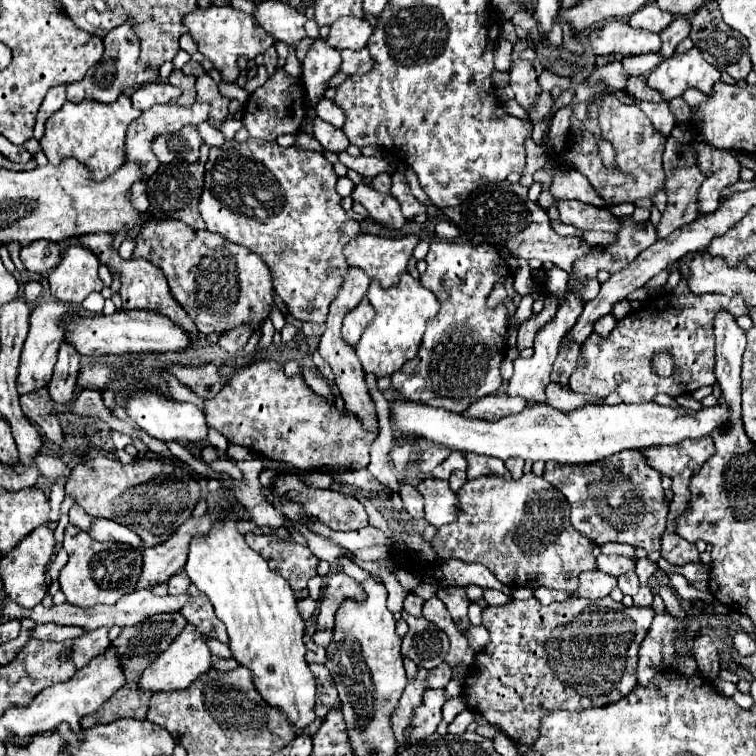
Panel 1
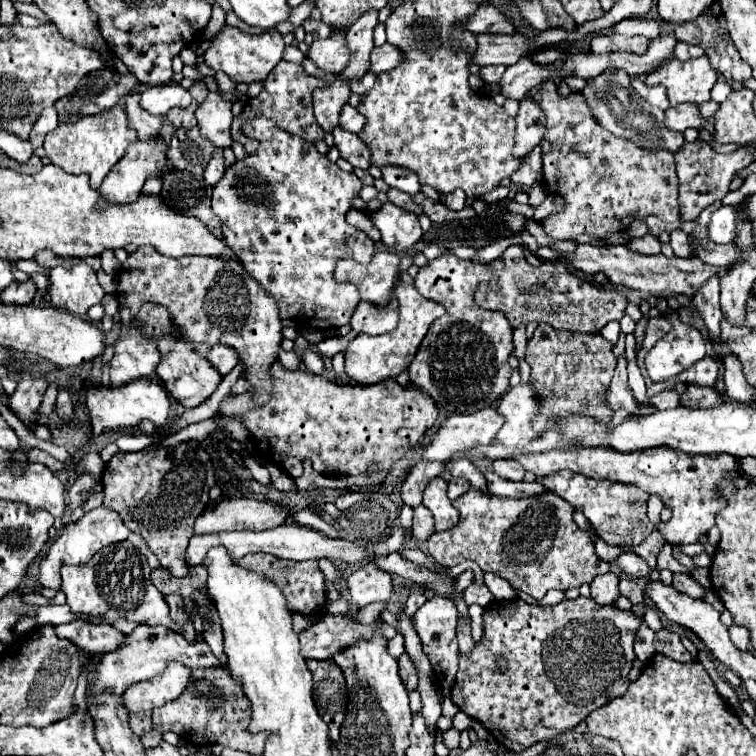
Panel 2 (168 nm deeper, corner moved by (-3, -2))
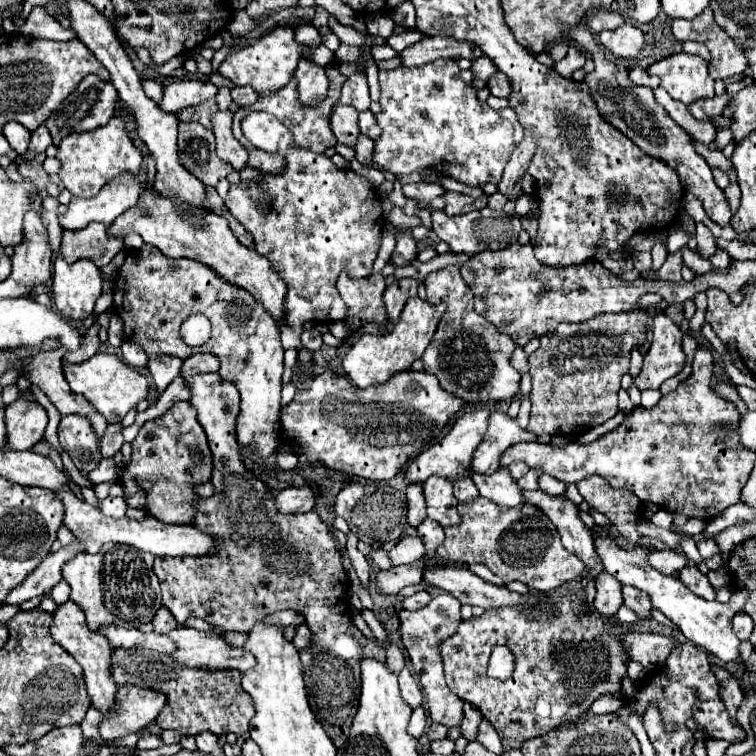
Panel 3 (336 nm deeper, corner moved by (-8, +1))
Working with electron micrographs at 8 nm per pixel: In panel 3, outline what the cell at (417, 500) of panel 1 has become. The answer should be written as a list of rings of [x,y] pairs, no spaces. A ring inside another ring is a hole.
[[[425,518],[425,520],[421,522],[421,526],[417,528],[417,534],[419,534],[419,538],[423,540],[423,544],[425,544],[425,548],[427,548],[429,552],[437,550],[437,546],[439,546],[439,544],[443,542],[443,538],[445,538],[443,528],[439,526],[439,522],[433,522],[431,518]]]

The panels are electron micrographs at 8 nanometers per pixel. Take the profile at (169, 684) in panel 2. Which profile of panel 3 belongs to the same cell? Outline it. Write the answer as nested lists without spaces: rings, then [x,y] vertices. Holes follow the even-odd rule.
[[[127,684],[119,688],[117,692],[117,712],[115,716],[101,722],[99,732],[105,740],[115,740],[125,734],[137,732],[151,724],[161,708],[165,706],[167,698],[165,694],[159,694],[159,690],[151,690],[145,686],[133,686]]]

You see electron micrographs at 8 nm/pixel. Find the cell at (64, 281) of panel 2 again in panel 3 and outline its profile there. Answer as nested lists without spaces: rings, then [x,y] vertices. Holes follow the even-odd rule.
[[[59,254],[53,262],[53,304],[67,320],[85,320],[101,296],[101,272],[91,260],[67,264]]]

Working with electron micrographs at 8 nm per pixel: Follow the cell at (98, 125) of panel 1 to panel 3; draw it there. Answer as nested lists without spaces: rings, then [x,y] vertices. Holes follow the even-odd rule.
[[[113,116],[111,122],[105,126],[97,126],[93,130],[85,130],[81,134],[69,134],[57,146],[57,158],[61,160],[63,168],[59,172],[61,182],[73,196],[91,198],[95,196],[113,176],[121,172],[139,172],[141,166],[141,150],[129,138],[125,128],[125,120],[121,116]]]

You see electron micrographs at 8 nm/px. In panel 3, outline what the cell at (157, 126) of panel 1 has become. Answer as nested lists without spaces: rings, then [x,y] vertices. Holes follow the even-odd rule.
[[[119,174],[107,182],[95,198],[77,198],[69,202],[69,210],[59,216],[59,224],[67,230],[81,230],[91,222],[111,224],[119,214],[137,204],[141,182],[135,174]]]

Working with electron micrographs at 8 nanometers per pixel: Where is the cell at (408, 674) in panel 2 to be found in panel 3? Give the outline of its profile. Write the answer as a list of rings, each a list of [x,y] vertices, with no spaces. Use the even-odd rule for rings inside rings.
[[[403,668],[403,670],[399,672],[399,686],[401,686],[401,696],[403,696],[403,700],[405,700],[411,708],[421,706],[421,702],[423,702],[421,688],[419,688],[415,676],[413,676],[407,668]]]

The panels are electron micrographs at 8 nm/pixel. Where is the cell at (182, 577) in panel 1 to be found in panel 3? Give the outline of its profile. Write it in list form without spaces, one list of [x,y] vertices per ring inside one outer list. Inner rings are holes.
[[[163,606],[157,610],[157,614],[153,618],[153,626],[155,626],[157,634],[167,634],[169,630],[177,628],[177,622],[175,622],[175,618],[171,618],[171,612]]]

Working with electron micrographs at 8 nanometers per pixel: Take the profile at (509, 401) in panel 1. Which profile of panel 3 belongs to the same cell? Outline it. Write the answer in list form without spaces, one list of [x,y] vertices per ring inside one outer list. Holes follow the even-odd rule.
[[[481,408],[469,414],[463,414],[455,420],[451,432],[437,442],[435,446],[431,446],[429,450],[421,452],[407,468],[405,476],[407,482],[425,482],[429,476],[443,476],[443,478],[461,478],[469,466],[471,466],[471,454],[475,452],[475,446],[479,446],[479,442],[483,442],[483,434],[487,430],[487,418],[489,418],[491,410],[489,408]]]

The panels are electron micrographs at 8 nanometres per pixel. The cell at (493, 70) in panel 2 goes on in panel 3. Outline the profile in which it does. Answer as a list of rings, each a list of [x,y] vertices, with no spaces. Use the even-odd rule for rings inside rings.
[[[481,56],[481,58],[473,60],[471,72],[475,74],[475,80],[471,82],[471,86],[475,86],[477,90],[481,90],[481,88],[485,88],[485,86],[487,86],[487,78],[489,78],[491,74],[495,74],[497,70],[495,70],[495,64],[493,64],[489,58]]]

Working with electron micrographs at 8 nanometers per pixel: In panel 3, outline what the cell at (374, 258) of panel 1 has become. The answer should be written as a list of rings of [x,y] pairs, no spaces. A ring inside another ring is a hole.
[[[381,272],[367,278],[349,278],[349,274],[341,274],[337,278],[337,290],[343,302],[349,306],[347,322],[351,322],[355,328],[359,328],[363,322],[377,322],[383,328],[387,322],[383,304],[385,286],[385,276]]]

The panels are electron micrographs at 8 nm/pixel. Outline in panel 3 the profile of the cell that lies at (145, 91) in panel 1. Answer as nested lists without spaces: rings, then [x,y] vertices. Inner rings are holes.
[[[171,80],[163,86],[163,98],[159,102],[159,108],[167,112],[179,112],[187,106],[195,106],[211,96],[217,94],[217,86],[203,80]]]

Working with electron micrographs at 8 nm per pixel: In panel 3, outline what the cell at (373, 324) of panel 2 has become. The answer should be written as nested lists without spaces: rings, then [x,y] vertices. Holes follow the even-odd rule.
[[[401,278],[401,280],[395,280],[391,286],[387,286],[383,302],[387,306],[387,316],[389,316],[391,324],[399,322],[399,316],[401,316],[401,310],[405,306],[407,298],[417,296],[417,286],[419,286],[419,282],[413,278]]]

